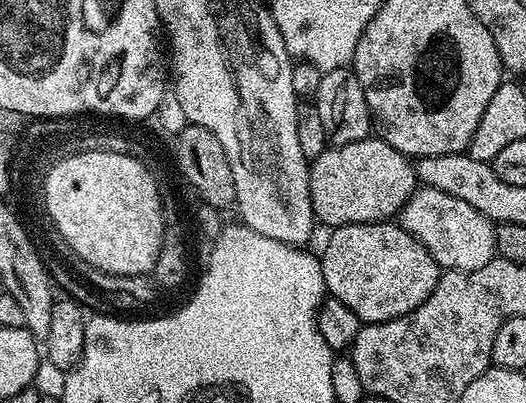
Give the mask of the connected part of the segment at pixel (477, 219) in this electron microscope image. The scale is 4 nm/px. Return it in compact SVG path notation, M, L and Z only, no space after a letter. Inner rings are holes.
M418 187L413 197L401 207L399 223L404 232L414 236L429 251L442 270L470 272L479 270L479 266L487 266L487 262L495 259L497 243L493 221L479 214L475 206L463 202L463 198L443 194L443 190Z

